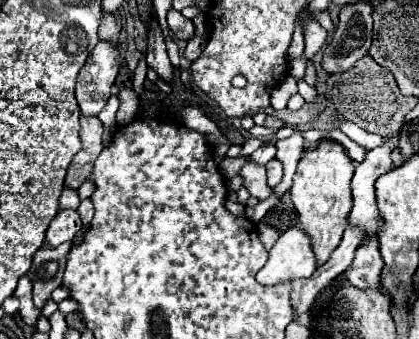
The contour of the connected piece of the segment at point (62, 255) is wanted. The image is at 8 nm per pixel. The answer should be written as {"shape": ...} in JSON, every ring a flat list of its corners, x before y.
{"shape":[[62,243,58,247,42,247,36,251,30,271,26,273,34,285,34,305,42,311,52,291,60,287,62,273,66,267,66,253,70,243]]}

